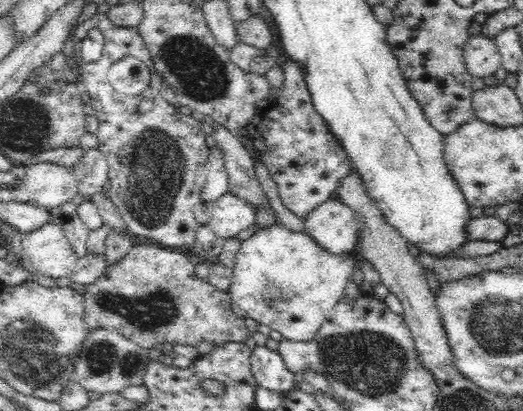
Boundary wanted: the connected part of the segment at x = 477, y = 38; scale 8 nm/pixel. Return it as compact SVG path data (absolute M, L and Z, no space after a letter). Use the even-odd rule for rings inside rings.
M482 34L469 36L463 49L463 60L471 76L488 77L501 66L501 57L492 38Z

